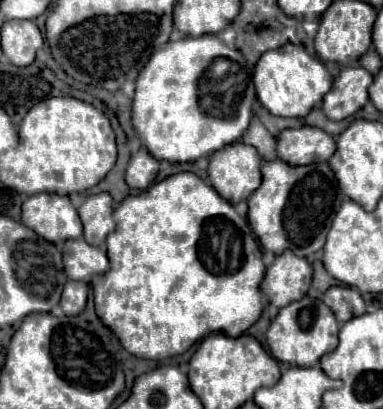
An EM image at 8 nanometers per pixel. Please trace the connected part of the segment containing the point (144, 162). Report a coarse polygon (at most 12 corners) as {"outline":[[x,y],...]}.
{"outline":[[139,149],[125,171],[133,189],[147,189],[159,171],[159,161]]}

